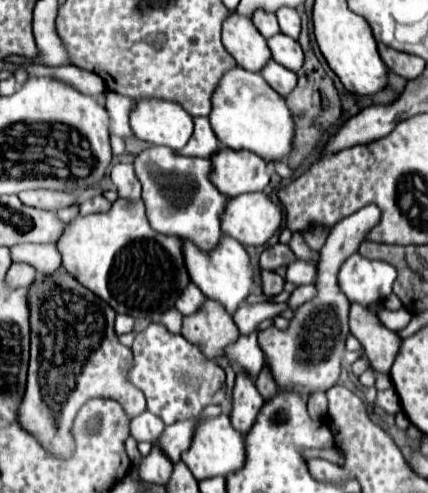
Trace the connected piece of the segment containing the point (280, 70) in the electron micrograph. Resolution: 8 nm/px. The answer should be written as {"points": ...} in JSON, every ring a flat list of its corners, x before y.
{"points":[[274,61,266,63,266,71,262,71,262,77,282,97,288,97,296,89,296,83,298,83,296,73,292,73,290,69,284,69,282,65,278,65]]}

